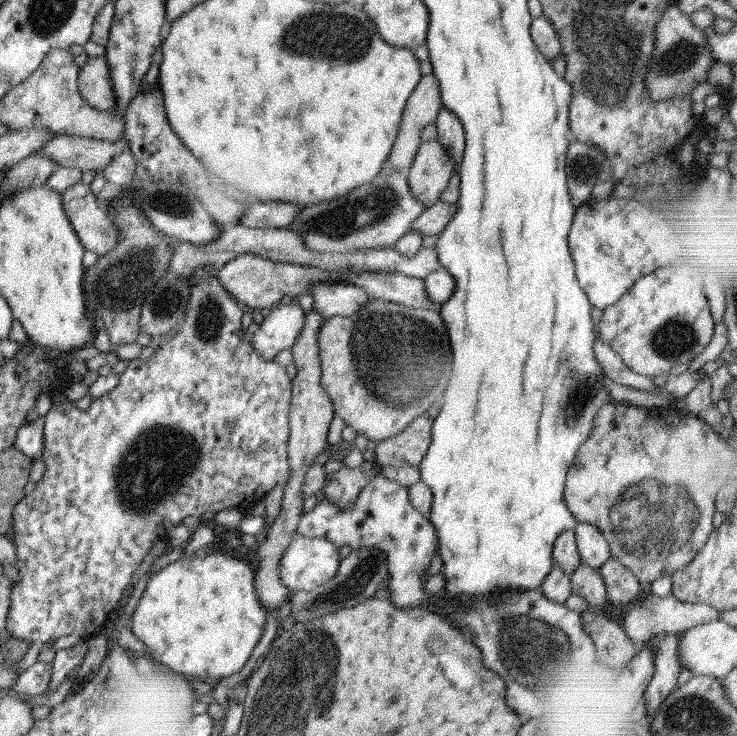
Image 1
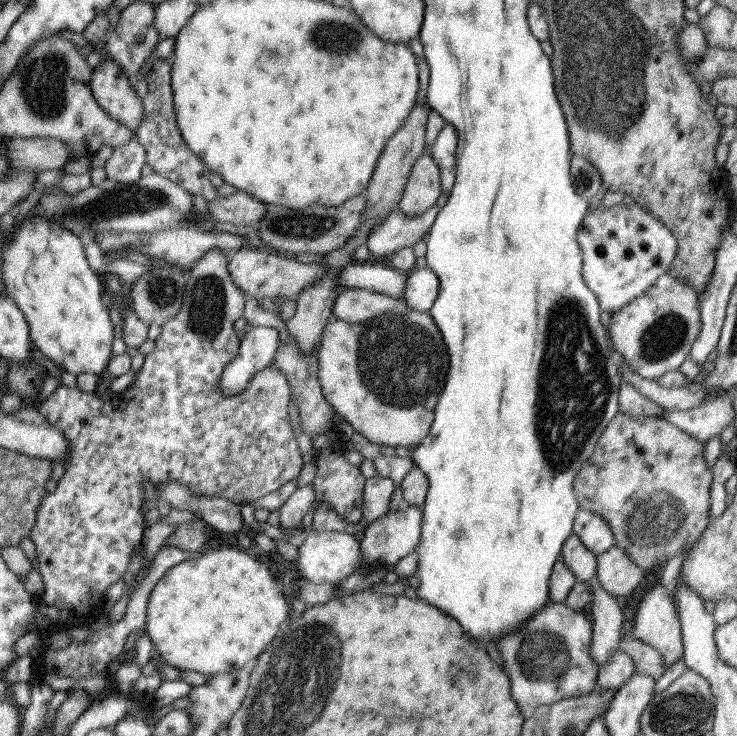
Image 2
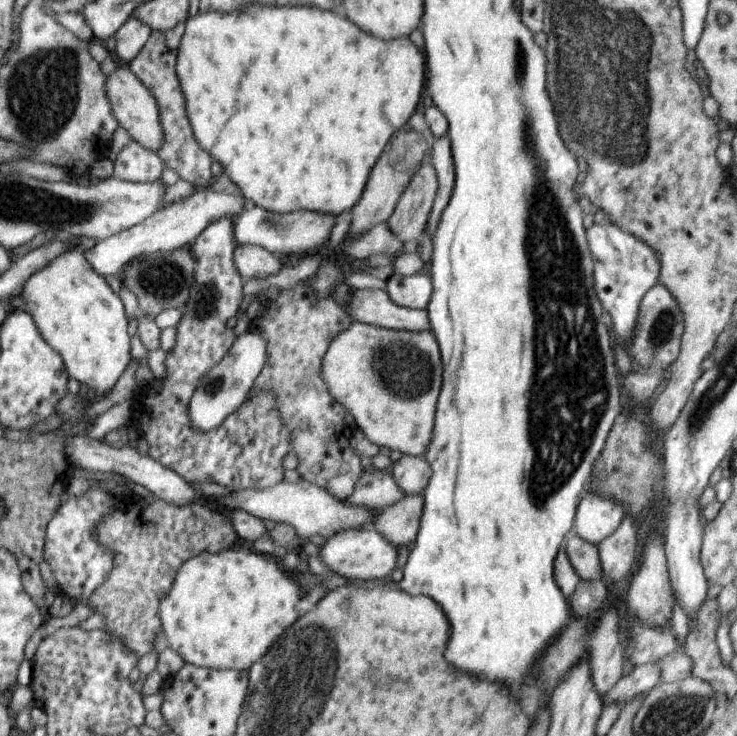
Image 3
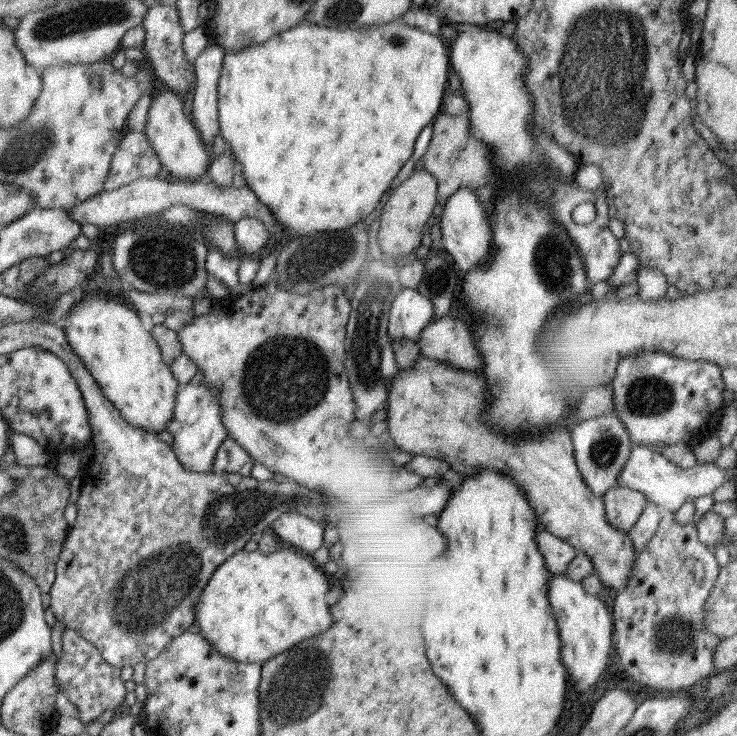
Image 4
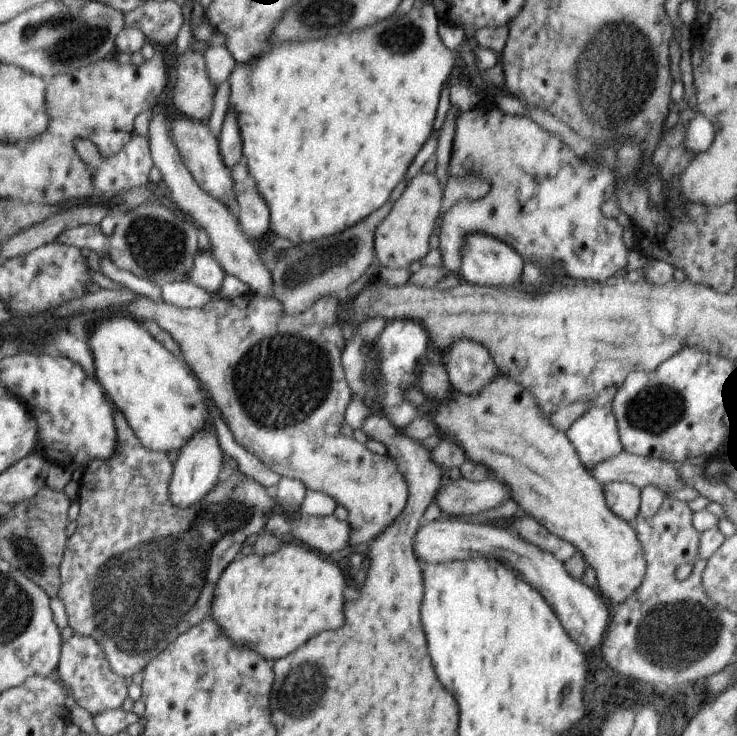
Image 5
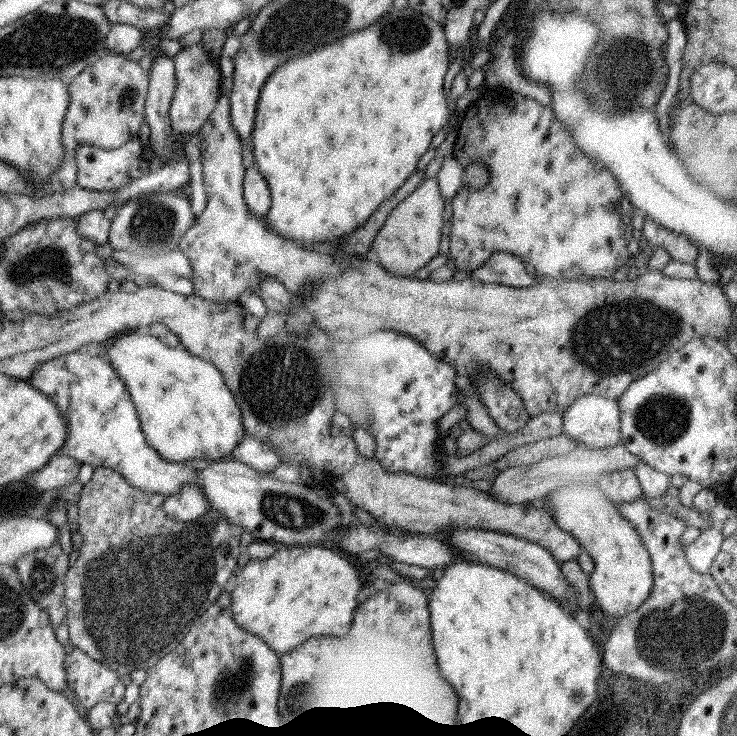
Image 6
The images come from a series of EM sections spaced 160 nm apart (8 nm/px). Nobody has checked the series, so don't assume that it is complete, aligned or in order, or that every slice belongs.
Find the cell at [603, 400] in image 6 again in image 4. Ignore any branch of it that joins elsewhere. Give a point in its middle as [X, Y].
[602, 445]

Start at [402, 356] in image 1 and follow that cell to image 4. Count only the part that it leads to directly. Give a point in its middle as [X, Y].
[433, 410]

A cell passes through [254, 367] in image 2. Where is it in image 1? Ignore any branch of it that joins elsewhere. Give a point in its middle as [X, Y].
[280, 330]

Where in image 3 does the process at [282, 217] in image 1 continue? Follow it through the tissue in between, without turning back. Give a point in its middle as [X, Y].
[179, 224]

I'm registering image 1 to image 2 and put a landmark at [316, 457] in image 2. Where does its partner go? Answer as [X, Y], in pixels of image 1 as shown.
[316, 457]

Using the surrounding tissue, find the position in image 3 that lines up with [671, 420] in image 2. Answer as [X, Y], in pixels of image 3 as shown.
[671, 420]

